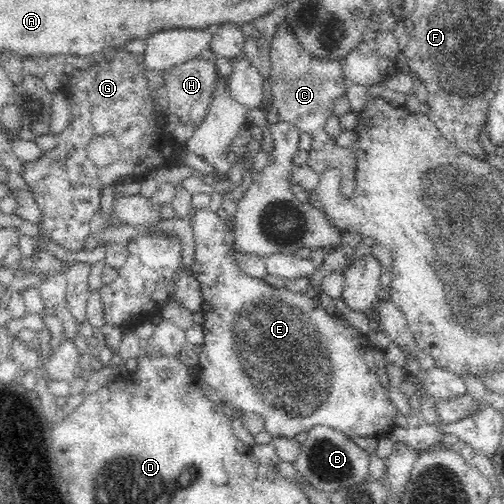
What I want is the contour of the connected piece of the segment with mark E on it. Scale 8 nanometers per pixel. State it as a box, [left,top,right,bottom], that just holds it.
[188,208,398,439]

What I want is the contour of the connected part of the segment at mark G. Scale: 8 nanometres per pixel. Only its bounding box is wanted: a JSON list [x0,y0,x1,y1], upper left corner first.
[21,48,215,252]

